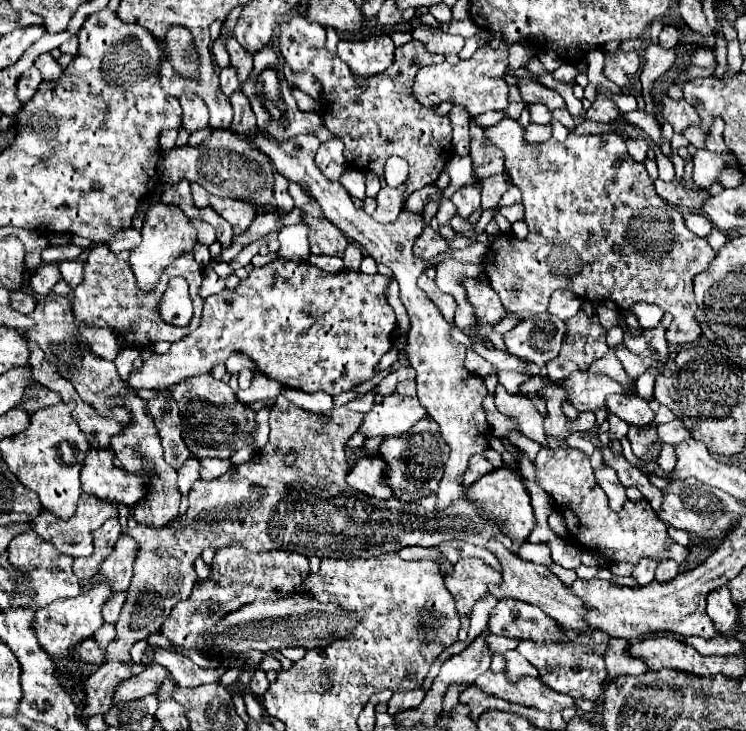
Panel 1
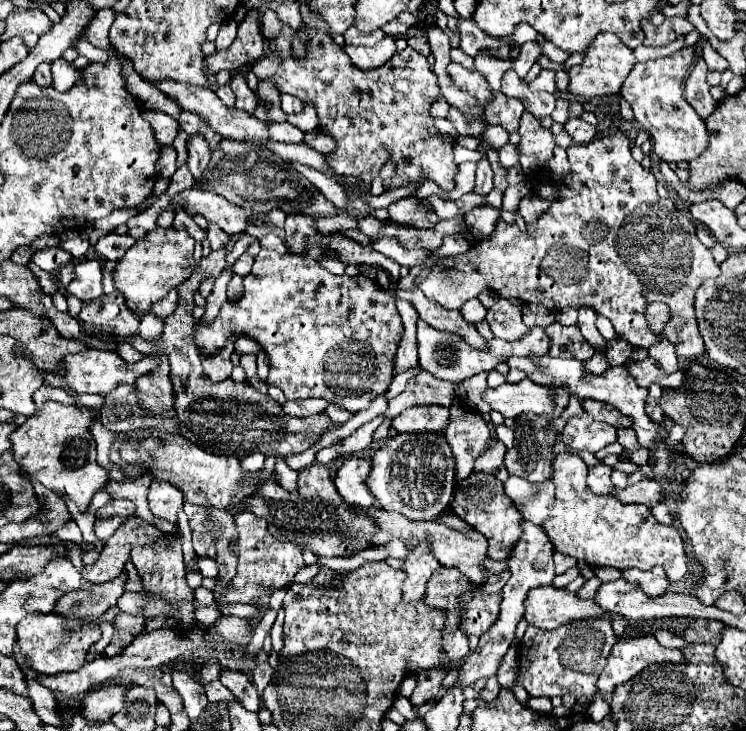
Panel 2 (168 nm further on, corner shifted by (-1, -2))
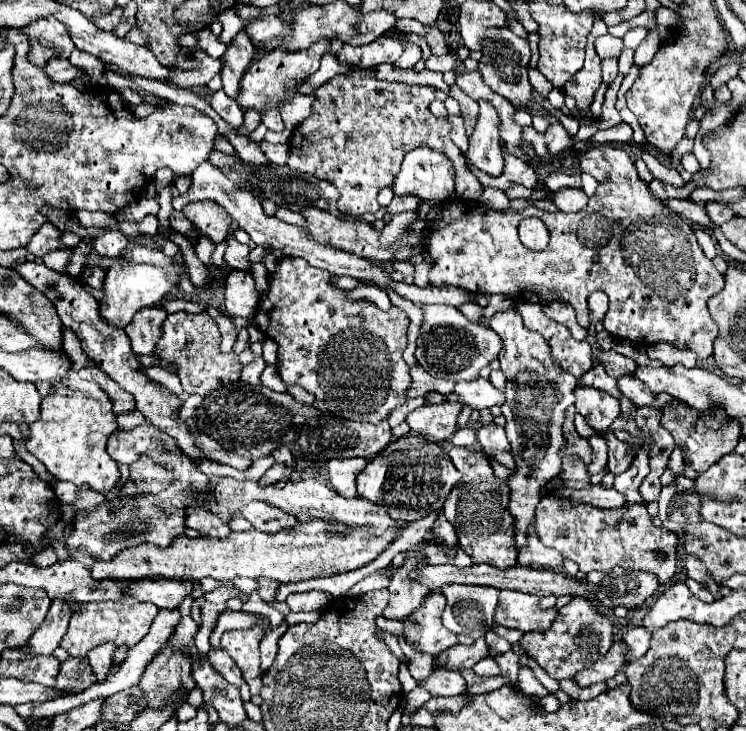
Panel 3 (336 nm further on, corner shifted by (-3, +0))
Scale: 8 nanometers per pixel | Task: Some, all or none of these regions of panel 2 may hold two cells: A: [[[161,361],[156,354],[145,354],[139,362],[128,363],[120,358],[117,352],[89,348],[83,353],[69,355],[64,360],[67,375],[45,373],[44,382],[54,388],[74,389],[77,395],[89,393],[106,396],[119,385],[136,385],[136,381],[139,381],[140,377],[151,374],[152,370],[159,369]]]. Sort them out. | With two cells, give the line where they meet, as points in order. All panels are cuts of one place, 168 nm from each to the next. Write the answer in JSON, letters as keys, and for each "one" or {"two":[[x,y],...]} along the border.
{"A":"one"}

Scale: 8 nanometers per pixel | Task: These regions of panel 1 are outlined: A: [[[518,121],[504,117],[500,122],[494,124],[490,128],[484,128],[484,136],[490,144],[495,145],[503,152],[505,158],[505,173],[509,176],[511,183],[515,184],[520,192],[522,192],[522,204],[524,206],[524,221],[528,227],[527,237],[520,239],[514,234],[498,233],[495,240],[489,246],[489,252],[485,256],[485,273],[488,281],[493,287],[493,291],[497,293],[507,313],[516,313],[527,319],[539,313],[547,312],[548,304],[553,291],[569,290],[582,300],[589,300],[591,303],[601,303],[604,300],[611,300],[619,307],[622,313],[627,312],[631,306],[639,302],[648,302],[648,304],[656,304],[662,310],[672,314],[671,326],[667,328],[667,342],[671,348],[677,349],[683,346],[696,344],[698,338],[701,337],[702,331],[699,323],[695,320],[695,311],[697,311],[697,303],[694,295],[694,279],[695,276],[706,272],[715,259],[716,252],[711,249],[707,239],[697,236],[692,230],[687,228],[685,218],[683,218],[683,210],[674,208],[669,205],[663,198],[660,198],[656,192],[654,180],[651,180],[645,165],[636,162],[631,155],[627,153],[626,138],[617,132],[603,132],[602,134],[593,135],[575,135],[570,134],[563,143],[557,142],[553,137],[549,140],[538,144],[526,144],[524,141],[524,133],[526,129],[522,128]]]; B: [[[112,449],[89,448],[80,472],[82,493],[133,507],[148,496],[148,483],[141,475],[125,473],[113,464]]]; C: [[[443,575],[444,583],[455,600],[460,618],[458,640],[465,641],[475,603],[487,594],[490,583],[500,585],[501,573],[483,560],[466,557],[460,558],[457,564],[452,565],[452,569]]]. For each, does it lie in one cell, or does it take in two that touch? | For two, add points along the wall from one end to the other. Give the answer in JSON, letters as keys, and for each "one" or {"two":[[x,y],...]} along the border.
{"A":"one","B":"one","C":"one"}

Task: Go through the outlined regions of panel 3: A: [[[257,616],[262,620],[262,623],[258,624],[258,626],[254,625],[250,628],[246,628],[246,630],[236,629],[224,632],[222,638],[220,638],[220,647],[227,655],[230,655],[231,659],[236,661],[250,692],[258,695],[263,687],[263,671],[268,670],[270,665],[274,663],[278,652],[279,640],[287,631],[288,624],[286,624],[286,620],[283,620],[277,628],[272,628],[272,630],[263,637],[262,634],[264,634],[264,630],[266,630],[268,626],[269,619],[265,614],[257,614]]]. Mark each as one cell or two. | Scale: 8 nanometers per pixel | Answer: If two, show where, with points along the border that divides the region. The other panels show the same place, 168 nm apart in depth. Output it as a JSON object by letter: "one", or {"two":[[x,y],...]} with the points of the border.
{"A":{"two":[[263,637],[258,644],[260,667],[263,670]]}}

